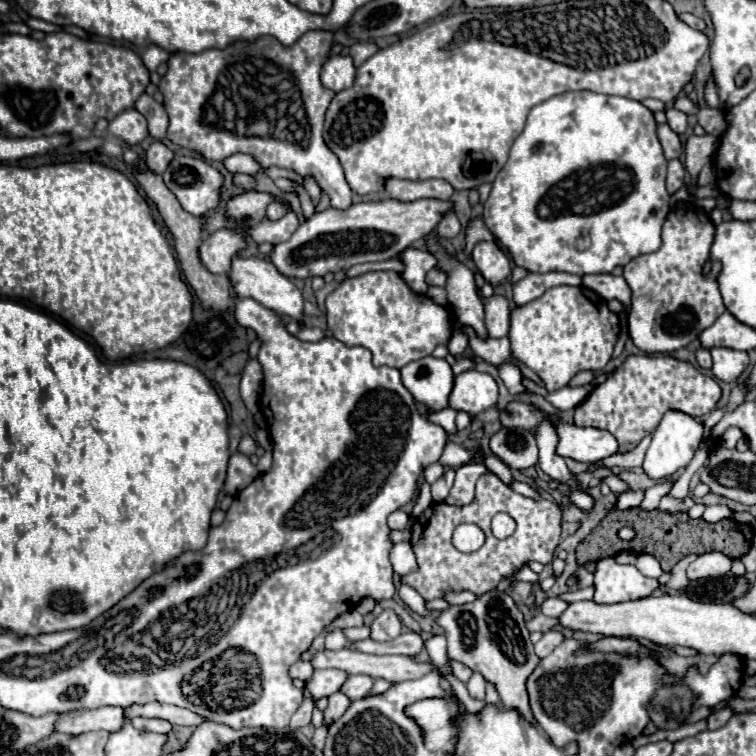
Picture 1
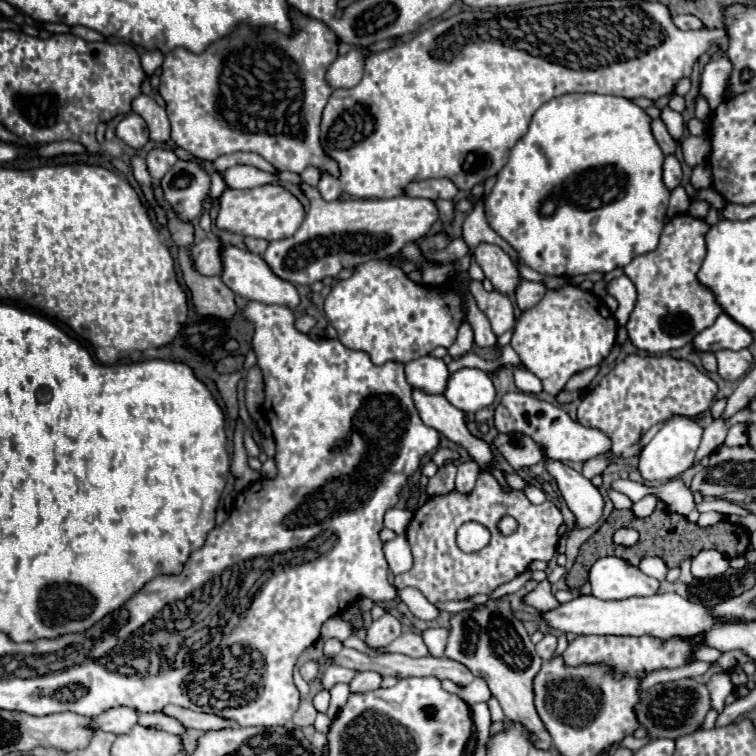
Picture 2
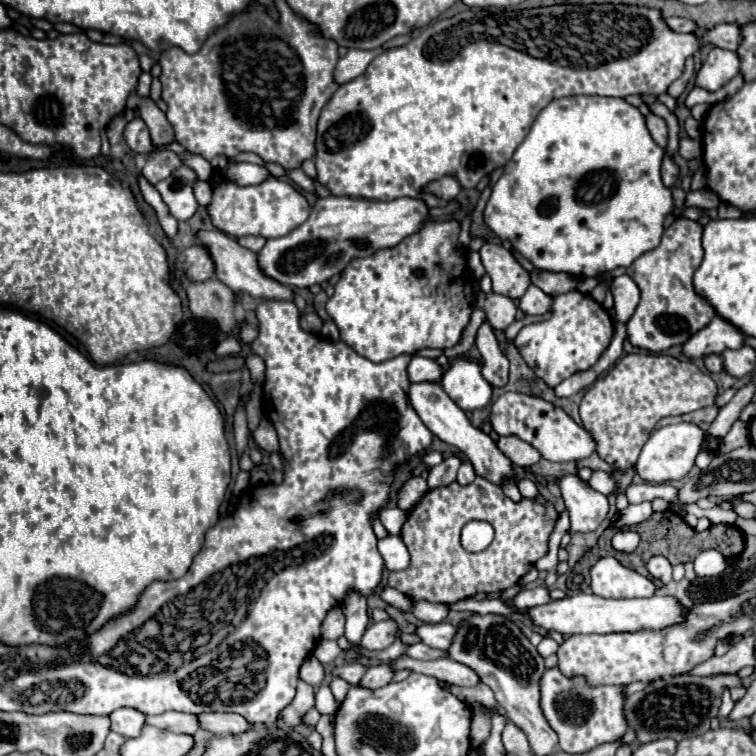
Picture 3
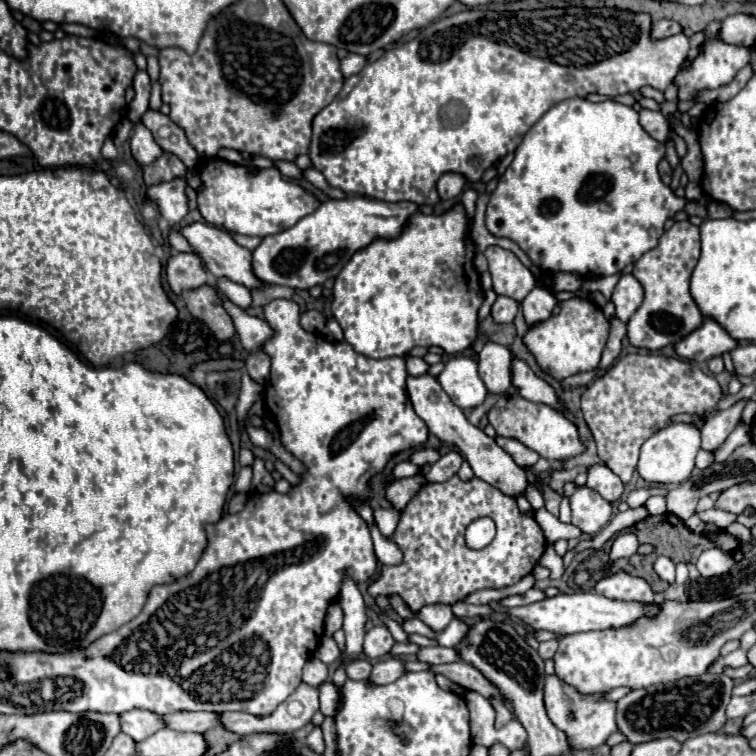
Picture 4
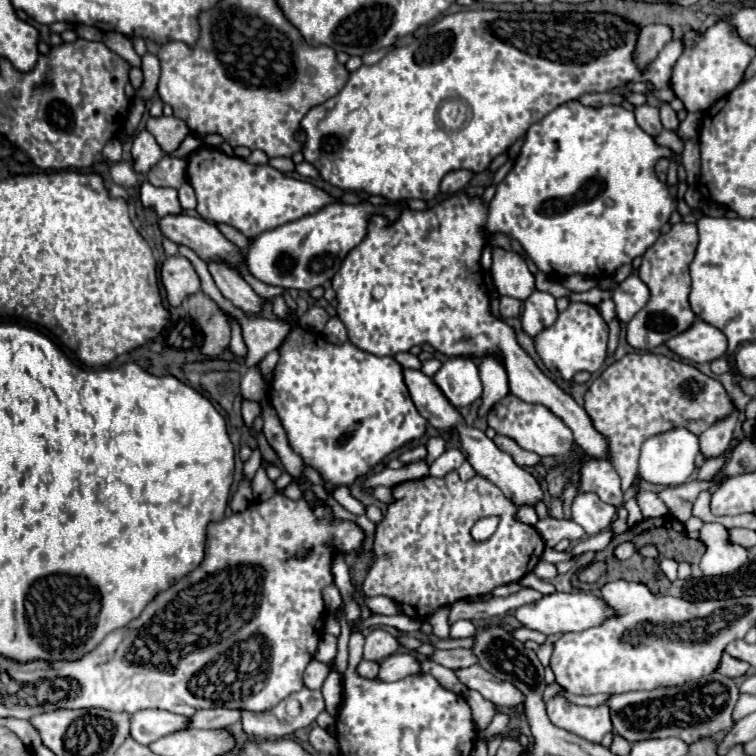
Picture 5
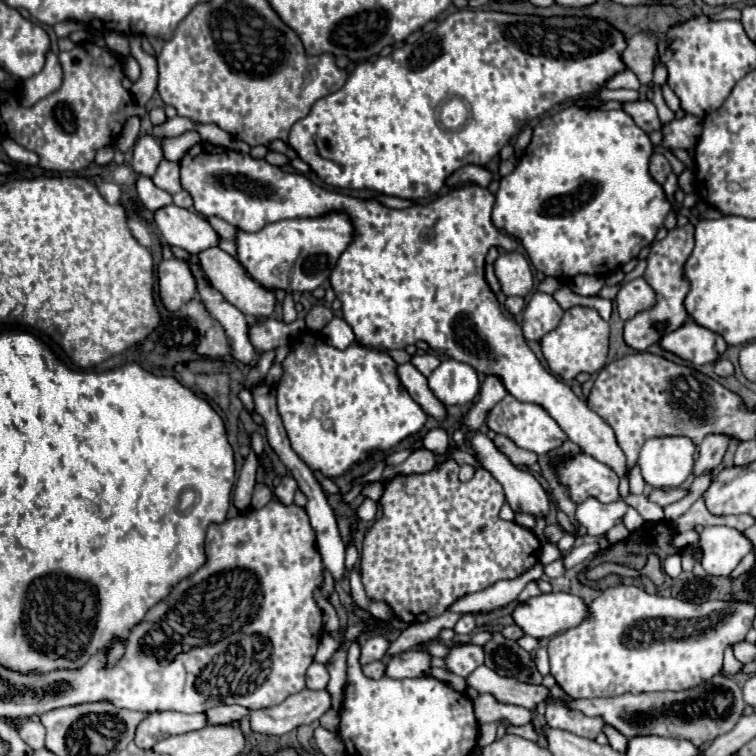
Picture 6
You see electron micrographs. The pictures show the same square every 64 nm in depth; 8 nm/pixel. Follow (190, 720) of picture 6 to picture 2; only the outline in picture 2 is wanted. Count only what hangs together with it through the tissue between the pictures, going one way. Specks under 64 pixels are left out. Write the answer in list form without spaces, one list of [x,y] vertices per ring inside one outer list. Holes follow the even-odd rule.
[[[110,708],[108,712],[96,716],[94,722],[104,732],[128,734],[138,724],[138,712],[132,708]]]

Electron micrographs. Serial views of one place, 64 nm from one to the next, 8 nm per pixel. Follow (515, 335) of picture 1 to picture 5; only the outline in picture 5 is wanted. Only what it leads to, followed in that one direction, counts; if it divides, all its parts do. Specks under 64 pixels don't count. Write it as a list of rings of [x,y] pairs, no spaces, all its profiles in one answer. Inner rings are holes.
[[[570,302],[570,306],[558,316],[556,324],[552,324],[552,328],[546,328],[544,332],[540,332],[540,336],[534,338],[534,344],[538,356],[552,376],[572,380],[574,374],[580,370],[598,372],[604,366],[608,352],[608,324],[602,320],[596,306]]]

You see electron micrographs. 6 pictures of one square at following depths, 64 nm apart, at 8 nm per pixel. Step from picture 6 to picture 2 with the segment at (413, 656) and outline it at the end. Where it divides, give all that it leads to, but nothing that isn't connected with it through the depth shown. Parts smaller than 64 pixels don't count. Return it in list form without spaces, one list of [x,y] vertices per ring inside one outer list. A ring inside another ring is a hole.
[[[374,670],[360,672],[356,676],[356,680],[352,680],[352,684],[350,684],[350,692],[370,692],[370,690],[380,688],[380,684],[382,684],[382,674],[374,672]]]

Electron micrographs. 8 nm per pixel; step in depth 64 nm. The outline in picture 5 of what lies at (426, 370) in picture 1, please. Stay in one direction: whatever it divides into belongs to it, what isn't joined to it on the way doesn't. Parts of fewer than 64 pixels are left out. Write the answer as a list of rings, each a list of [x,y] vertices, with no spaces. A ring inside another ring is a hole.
[[[398,352],[394,358],[396,358],[396,362],[402,364],[404,368],[420,368],[418,356],[412,356],[410,352]]]

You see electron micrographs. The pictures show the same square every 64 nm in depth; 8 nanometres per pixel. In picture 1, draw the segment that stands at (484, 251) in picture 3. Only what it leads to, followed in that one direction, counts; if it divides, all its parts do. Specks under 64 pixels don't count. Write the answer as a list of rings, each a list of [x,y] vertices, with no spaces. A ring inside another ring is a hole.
[[[480,242],[474,246],[472,260],[490,284],[506,284],[510,276],[510,260],[496,242]]]

